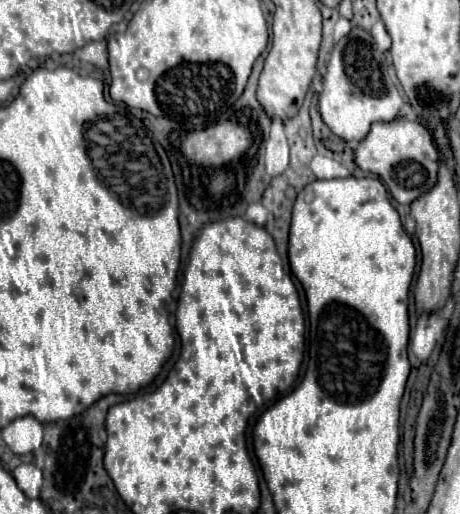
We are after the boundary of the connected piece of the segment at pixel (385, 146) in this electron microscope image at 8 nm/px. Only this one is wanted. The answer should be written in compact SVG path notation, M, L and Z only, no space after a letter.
M409 104L401 109L399 120L375 122L371 126L369 134L355 148L355 162L361 170L379 176L389 194L405 206L427 194L437 184L439 150L433 142L431 132L417 120L414 109Z

